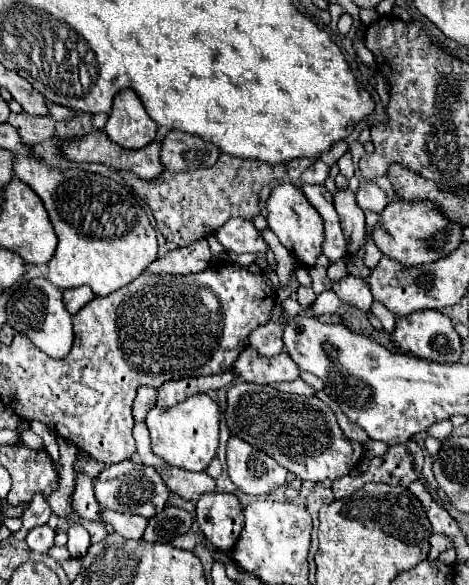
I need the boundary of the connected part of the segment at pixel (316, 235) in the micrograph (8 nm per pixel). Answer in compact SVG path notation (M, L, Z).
M279 184L267 200L267 210L269 210L269 216L267 216L269 228L277 234L279 242L297 258L301 266L313 268L315 260L321 256L323 218L319 216L319 212L315 212L307 196L303 196L303 190L295 184Z

